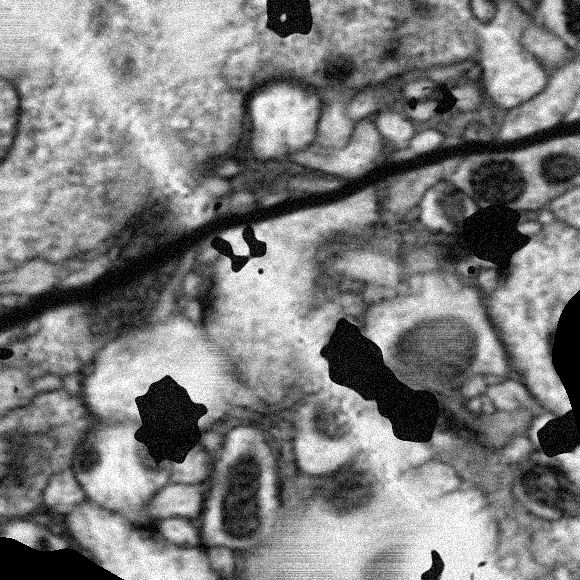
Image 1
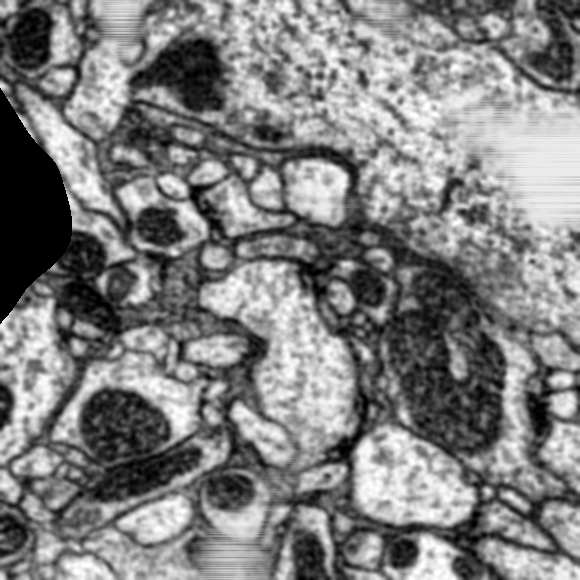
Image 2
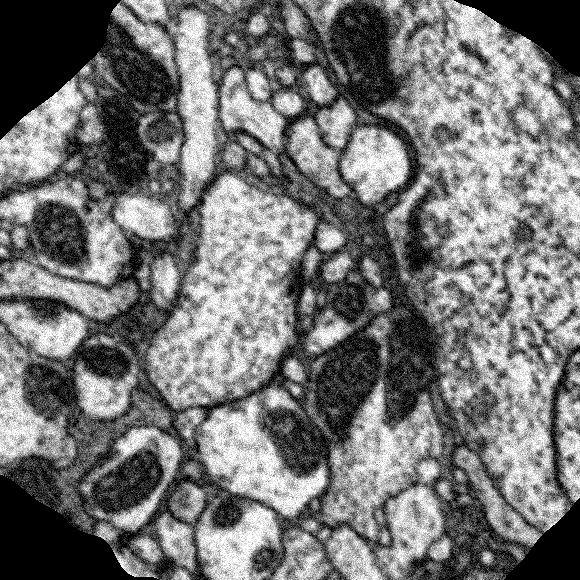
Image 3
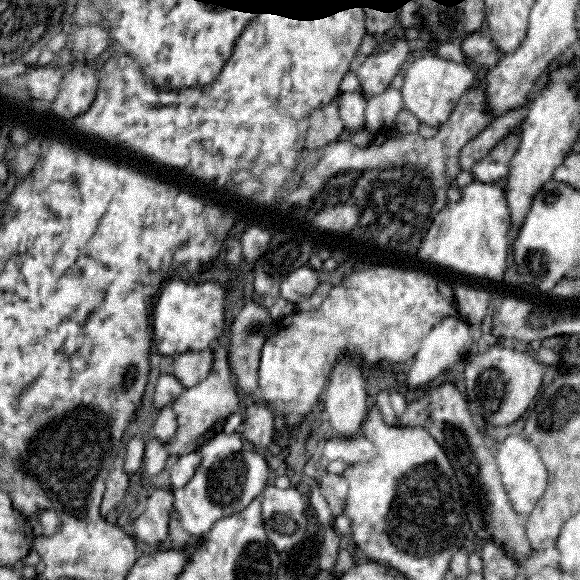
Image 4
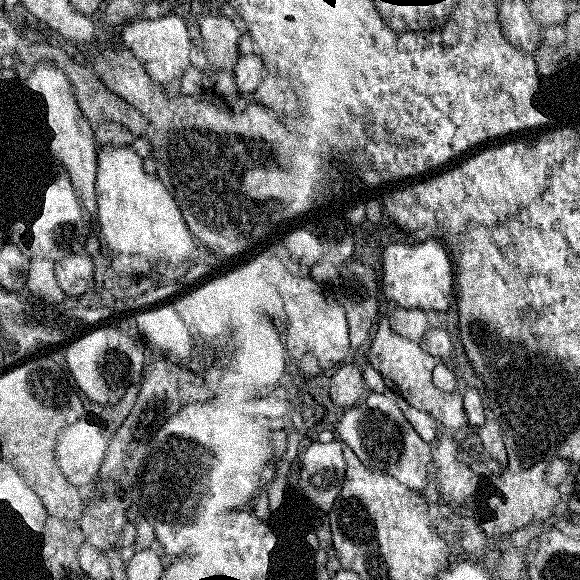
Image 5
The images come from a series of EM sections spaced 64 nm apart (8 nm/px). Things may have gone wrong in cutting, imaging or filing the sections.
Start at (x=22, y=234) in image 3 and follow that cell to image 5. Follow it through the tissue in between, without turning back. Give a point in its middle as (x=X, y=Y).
(x=144, y=531)

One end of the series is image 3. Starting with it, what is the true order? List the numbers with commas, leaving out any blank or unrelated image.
3, 1, 2, 4, 5

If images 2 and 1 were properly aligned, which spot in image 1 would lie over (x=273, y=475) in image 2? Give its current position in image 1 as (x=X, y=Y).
(x=291, y=396)

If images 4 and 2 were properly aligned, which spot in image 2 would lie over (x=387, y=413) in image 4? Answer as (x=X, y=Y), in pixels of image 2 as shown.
(x=218, y=390)

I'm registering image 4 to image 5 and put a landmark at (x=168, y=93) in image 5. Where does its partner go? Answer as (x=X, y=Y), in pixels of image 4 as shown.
(x=431, y=131)

